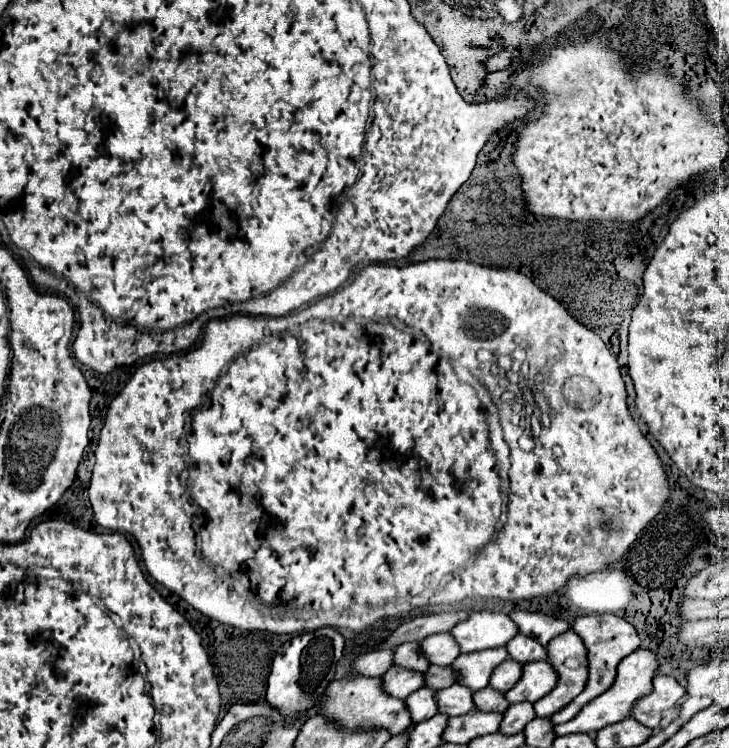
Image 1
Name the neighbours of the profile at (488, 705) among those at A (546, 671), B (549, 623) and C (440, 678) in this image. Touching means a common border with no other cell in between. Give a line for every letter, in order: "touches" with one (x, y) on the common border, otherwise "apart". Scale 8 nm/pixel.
A: touches (506, 699)
B: apart
C: apart

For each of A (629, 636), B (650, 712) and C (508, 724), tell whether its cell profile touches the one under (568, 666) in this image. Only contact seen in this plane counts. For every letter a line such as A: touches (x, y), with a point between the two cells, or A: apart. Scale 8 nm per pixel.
A: touches (587, 671)
B: apart
C: touches (534, 709)

